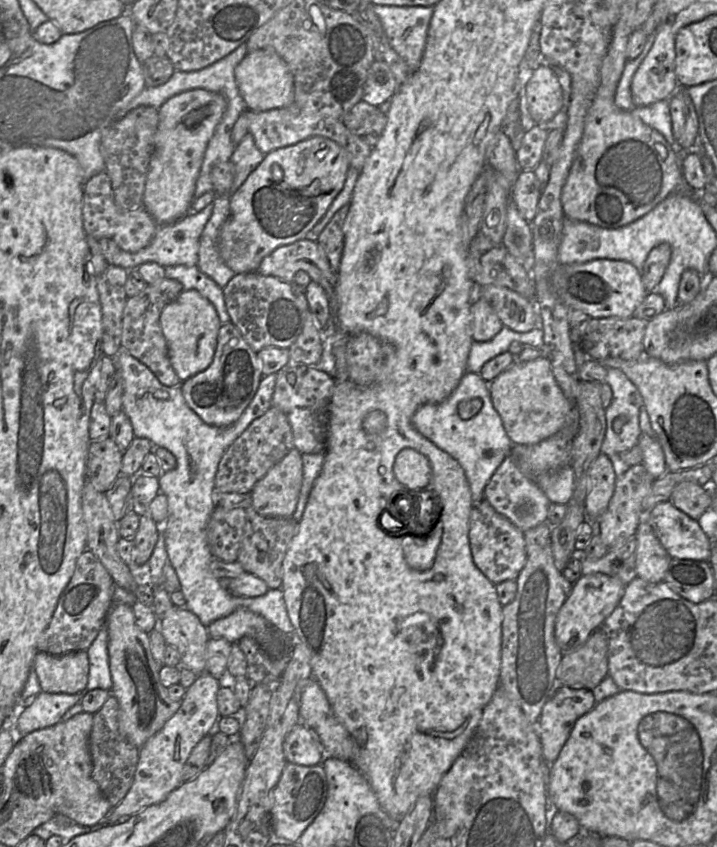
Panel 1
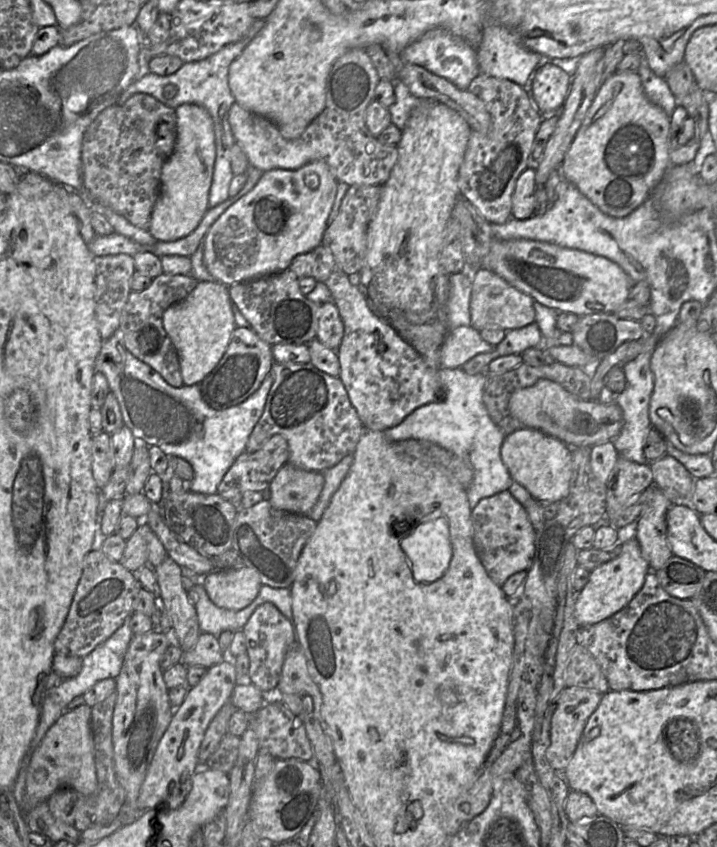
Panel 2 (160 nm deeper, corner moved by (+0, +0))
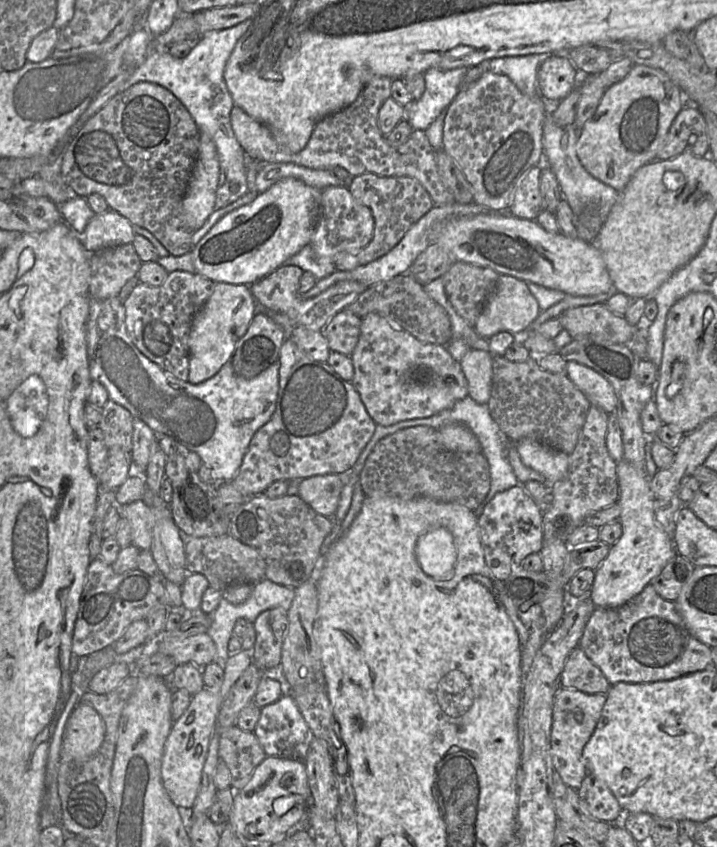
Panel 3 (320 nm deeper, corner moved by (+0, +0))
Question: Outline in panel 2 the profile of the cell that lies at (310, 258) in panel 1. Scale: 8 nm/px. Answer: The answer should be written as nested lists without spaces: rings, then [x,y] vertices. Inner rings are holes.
[[[324,245],[295,256],[289,266],[298,278],[312,277],[324,283],[331,292],[344,324],[344,335],[336,350],[339,363],[339,378],[342,381],[351,404],[355,408],[365,429],[384,431],[401,423],[415,409],[443,397],[439,369],[429,365],[425,359],[388,323],[381,320],[370,308],[367,297],[360,286],[350,282],[349,277],[337,265],[331,251]]]

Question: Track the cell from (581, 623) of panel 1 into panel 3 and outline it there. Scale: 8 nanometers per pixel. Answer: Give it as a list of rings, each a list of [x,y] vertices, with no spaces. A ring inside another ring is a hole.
[[[622,459],[617,466],[617,475],[620,489],[618,503],[621,508],[619,520],[623,534],[595,570],[594,582],[588,596],[596,608],[615,608],[629,602],[640,594],[677,554],[673,538],[667,535],[655,520],[653,492],[645,469],[636,468]]]

